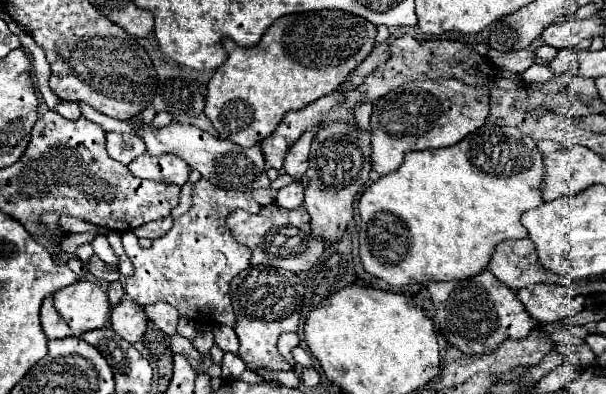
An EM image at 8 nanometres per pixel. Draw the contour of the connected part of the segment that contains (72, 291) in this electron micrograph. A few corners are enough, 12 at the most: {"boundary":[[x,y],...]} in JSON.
{"boundary":[[91,281],[55,293],[75,337],[109,325],[107,293]]}

